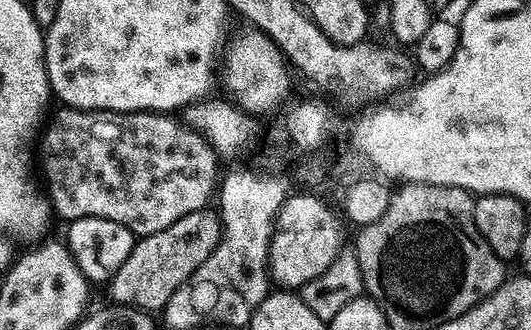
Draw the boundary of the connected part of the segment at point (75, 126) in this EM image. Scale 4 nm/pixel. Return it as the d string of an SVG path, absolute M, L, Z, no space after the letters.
M78 110L73 113L74 120L58 120L55 122L54 125L51 126L50 129L47 127L45 131L41 133L40 136L40 145L42 144L42 156L40 152L40 168L42 171L42 168L44 171L46 171L46 180L48 183L50 183L50 192L48 188L48 196L49 199L52 201L52 208L55 213L58 212L60 215L63 216L64 220L66 222L69 222L71 220L79 220L80 218L84 218L85 216L95 216L96 218L108 218L112 222L120 222L120 226L124 226L129 232L134 233L135 237L141 238L143 236L151 236L152 234L156 234L160 230L164 230L168 226L172 226L172 222L176 222L180 218L184 218L184 214L192 214L193 212L199 212L202 208L207 207L211 202L210 195L215 195L216 192L216 184L214 188L214 179L218 176L218 163L219 159L216 157L216 153L213 148L210 147L209 144L206 143L205 140L202 139L201 136L198 135L197 132L195 132L193 129L187 128L183 123L180 123L178 121L178 124L172 119L169 115L166 114L159 114L157 112L120 112L117 113L113 118L110 118L110 121L106 121L108 119L107 113L102 110Z

